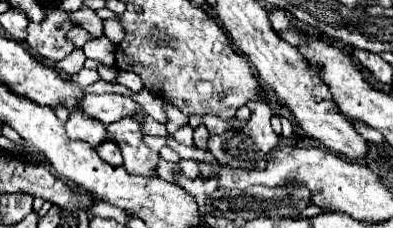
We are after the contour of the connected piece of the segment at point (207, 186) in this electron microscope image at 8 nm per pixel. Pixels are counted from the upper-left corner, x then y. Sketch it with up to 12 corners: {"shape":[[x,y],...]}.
{"shape":[[174,167],[174,181],[196,199],[200,209],[218,189],[214,177],[188,179]]}

